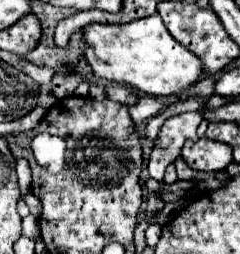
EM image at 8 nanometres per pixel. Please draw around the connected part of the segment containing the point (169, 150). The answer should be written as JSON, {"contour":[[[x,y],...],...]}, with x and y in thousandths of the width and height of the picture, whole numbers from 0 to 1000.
{"contour":[[[775,441],[775,449],[717,457],[675,488],[658,543],[642,559],[633,606],[625,606],[625,638],[617,638],[617,677],[633,701],[675,717],[692,654],[717,646],[750,614],[767,559],[825,551],[817,504],[833,480],[842,480],[833,441]]]}

